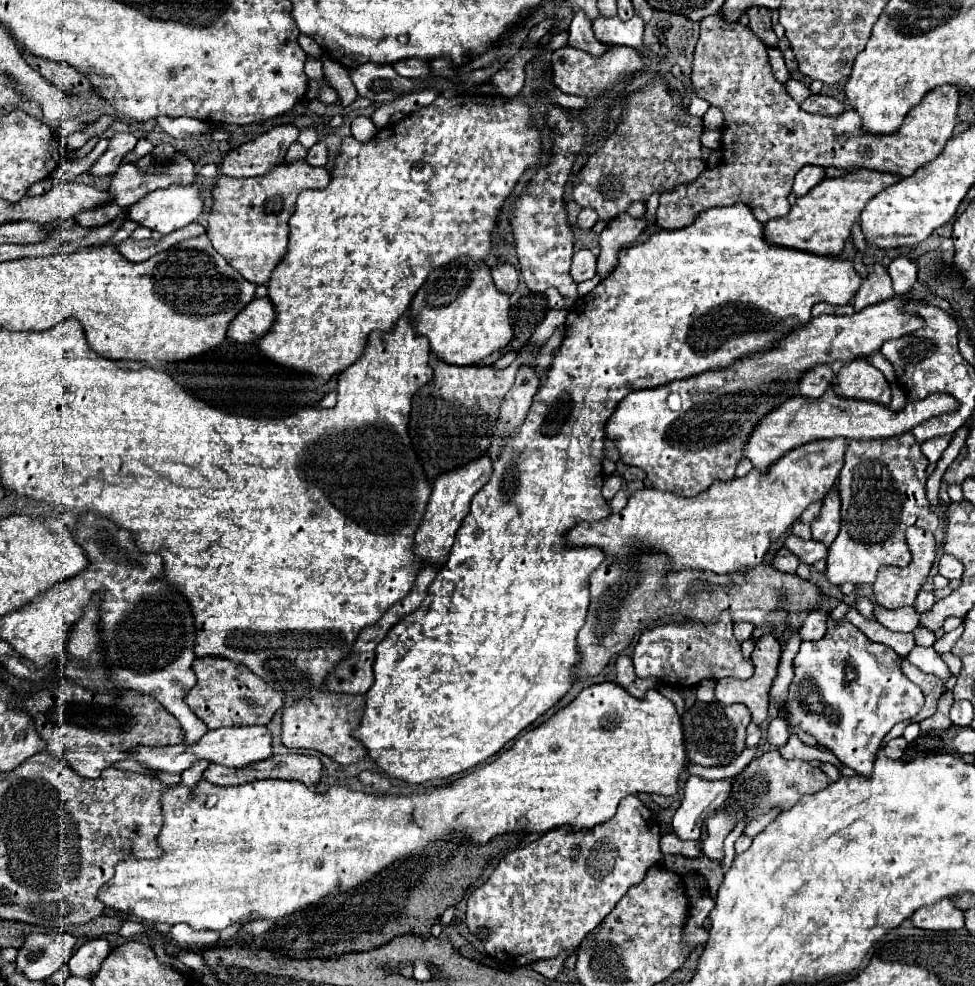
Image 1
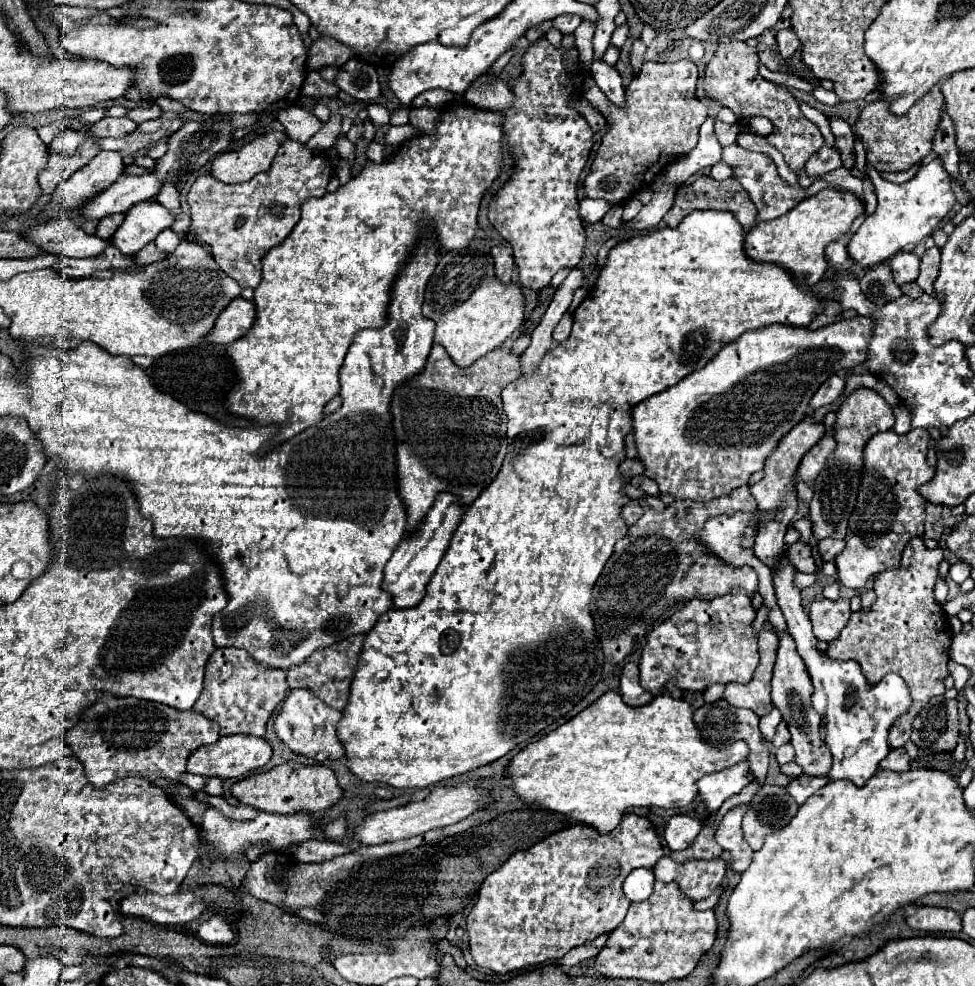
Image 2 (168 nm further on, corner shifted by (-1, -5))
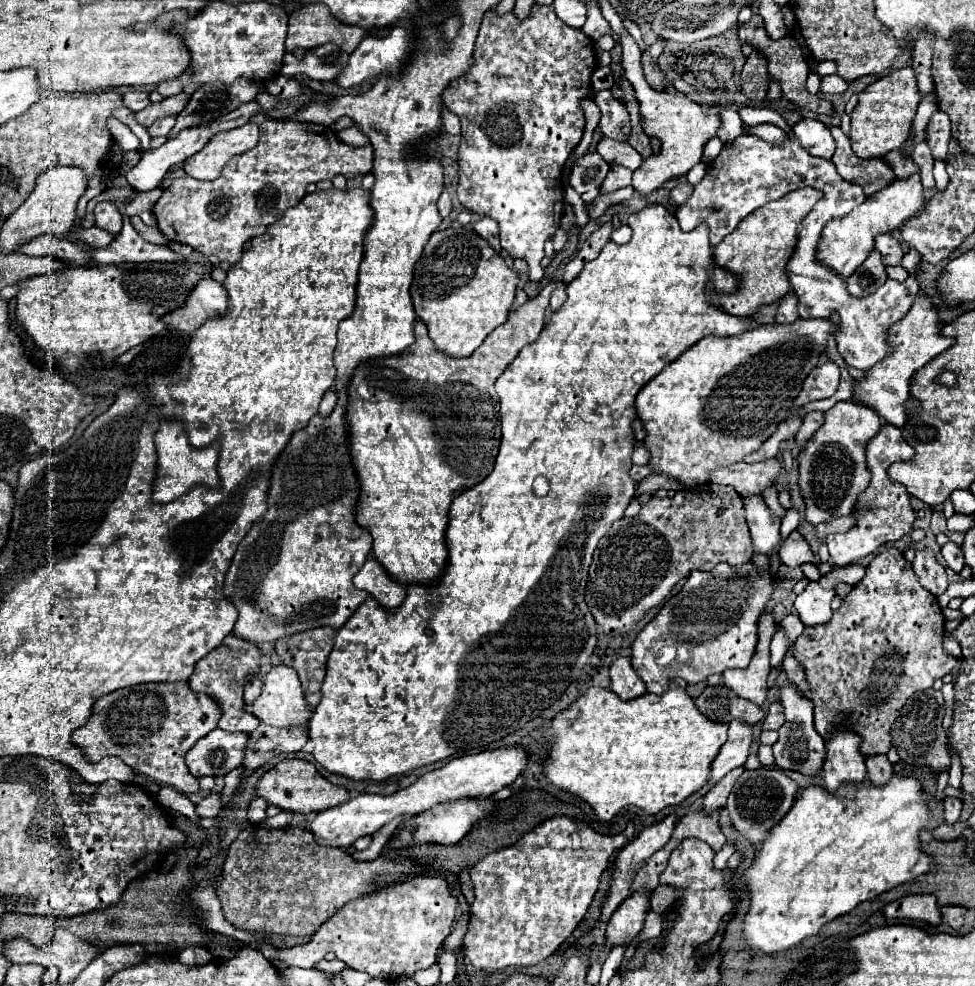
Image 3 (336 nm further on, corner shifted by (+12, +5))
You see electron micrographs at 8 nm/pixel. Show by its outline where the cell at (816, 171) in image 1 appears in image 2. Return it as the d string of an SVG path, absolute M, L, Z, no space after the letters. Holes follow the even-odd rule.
M823 145L821 149L819 149L819 153L817 155L813 155L809 161L807 161L807 165L805 165L805 171L807 171L807 175L809 177L821 177L821 175L825 175L825 173L829 173L829 171L835 171L835 169L839 169L841 167L841 159L839 159L839 151L835 151L835 147L831 147L831 145Z

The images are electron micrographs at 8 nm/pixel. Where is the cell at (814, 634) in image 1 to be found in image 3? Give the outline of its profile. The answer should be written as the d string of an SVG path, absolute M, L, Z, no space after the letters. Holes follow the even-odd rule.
M828 573L820 577L818 581L812 581L794 601L794 607L798 611L798 617L806 627L810 625L822 625L830 621L832 609L830 603L836 597L836 585L840 579L834 573Z

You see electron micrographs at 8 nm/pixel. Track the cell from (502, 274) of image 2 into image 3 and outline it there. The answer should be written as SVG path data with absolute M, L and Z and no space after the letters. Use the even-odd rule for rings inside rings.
M482 217L480 221L476 221L474 231L476 231L482 239L486 239L486 241L490 243L490 247L492 247L496 253L502 251L500 241L498 241L498 225L496 225L494 219L490 219L490 217Z

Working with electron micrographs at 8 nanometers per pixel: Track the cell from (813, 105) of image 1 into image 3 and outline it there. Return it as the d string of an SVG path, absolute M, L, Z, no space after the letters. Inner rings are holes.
M830 127L830 133L836 141L836 153L832 157L832 163L846 181L862 185L868 197L878 189L886 187L890 181L894 181L894 173L884 163L884 159L860 159L854 155L850 139L842 133L840 127Z

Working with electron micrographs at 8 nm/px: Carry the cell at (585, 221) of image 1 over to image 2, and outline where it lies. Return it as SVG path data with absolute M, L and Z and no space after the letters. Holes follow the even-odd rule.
M583 199L581 207L579 207L579 217L585 223L593 225L593 223L599 223L611 207L613 207L613 203L605 201L605 199Z

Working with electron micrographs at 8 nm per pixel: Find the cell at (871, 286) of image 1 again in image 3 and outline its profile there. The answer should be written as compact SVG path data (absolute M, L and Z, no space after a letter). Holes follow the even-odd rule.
M874 249L870 253L870 257L856 269L856 273L852 273L846 279L846 283L854 297L868 297L870 293L874 293L874 289L882 287L886 279L888 277L886 277L884 265L880 261L880 253Z

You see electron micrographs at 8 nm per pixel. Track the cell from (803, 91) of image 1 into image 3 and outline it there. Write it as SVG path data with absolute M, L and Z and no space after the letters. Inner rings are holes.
M826 75L820 81L820 93L824 95L834 95L834 93L844 93L848 89L848 83L838 77L838 75Z

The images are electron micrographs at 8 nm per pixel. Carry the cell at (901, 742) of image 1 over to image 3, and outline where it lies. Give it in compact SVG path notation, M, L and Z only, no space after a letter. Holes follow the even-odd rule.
M874 755L874 757L866 757L866 769L868 769L868 779L874 785L884 785L888 783L890 775L892 775L892 763L888 761L886 755Z

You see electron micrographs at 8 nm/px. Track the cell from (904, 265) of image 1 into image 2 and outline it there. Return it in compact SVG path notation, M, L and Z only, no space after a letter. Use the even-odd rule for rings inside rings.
M899 251L891 257L891 271L893 271L893 279L897 285L903 283L911 283L919 277L919 265L921 259L911 253L911 251Z

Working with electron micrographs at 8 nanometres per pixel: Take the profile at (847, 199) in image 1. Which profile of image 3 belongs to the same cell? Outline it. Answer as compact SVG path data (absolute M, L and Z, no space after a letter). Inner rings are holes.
M804 187L790 191L782 199L770 201L750 213L750 217L742 219L740 225L714 247L716 263L728 271L734 271L742 283L736 295L712 297L724 311L748 317L754 315L760 305L774 303L790 291L790 281L786 281L786 261L790 261L790 253L794 253L794 237L798 237L802 217L806 217L806 213L810 213L820 199L822 193L818 189Z

